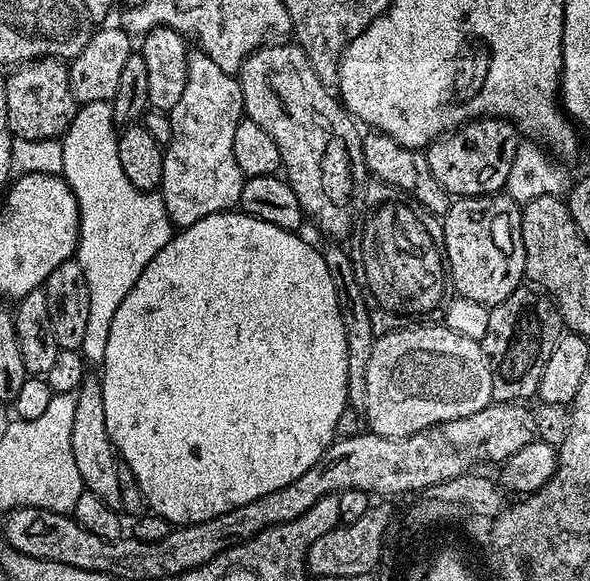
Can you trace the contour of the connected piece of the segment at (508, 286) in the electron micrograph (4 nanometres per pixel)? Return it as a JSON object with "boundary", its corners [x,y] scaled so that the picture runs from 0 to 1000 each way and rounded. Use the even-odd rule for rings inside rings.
{"boundary":[[[856,334],[836,337],[786,337],[771,343],[747,373],[746,418],[753,429],[753,453],[759,482],[778,511],[836,527],[854,520],[861,506],[886,494],[892,472],[888,410],[885,408],[885,360],[868,339]]]}

